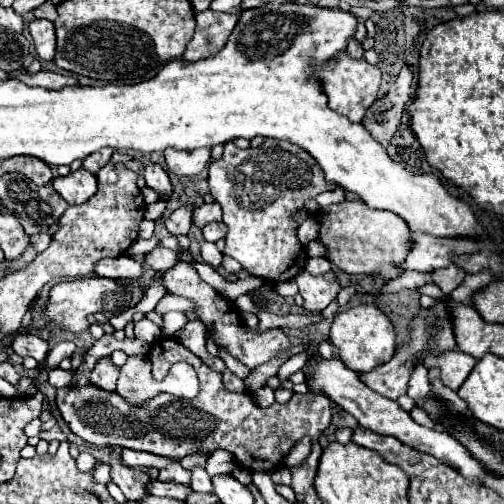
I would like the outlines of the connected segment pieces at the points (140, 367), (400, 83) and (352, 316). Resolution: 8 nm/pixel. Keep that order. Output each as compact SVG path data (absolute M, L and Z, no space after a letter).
M130 356L120 369L116 393L130 405L142 407L146 401L164 391L164 383L153 378L150 361L145 356Z
M404 67L400 71L400 75L396 77L394 85L390 87L390 93L386 97L378 99L366 111L362 125L368 129L368 133L376 141L380 141L380 143L390 141L390 137L396 133L396 129L400 125L400 117L406 107L406 101L412 97L412 83L414 83L414 75L412 75L410 67Z
M356 305L352 309L340 311L330 327L330 339L340 353L342 363L356 371L370 371L394 355L394 327L390 319L376 305Z

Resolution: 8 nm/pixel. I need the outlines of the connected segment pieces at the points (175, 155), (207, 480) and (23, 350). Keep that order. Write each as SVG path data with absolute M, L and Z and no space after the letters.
M200 147L194 151L166 149L164 159L166 159L166 167L170 173L194 177L210 163L210 147Z
M202 467L192 469L192 489L200 491L200 493L214 493L212 477L206 473L206 469L202 469Z
M30 333L18 335L18 337L12 341L12 349L14 349L16 355L20 355L20 357L34 357L38 363L42 363L42 361L46 359L48 351L50 351L46 341L42 341L42 339L36 337L36 335L30 335Z

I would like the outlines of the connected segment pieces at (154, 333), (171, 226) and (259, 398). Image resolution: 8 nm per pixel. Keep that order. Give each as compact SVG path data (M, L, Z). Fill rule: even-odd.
M142 319L142 321L136 321L134 323L134 335L142 341L148 341L148 343L154 343L160 339L162 331L156 323L152 323L150 319Z
M180 207L164 219L164 225L172 235L188 235L190 219L192 219L192 207Z
M268 386L260 388L253 395L256 403L260 407L270 407L275 402L274 390Z

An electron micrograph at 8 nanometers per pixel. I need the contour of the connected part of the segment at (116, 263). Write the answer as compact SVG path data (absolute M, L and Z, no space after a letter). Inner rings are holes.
M126 255L114 259L102 259L94 267L94 275L110 279L138 279L142 275L142 265Z

